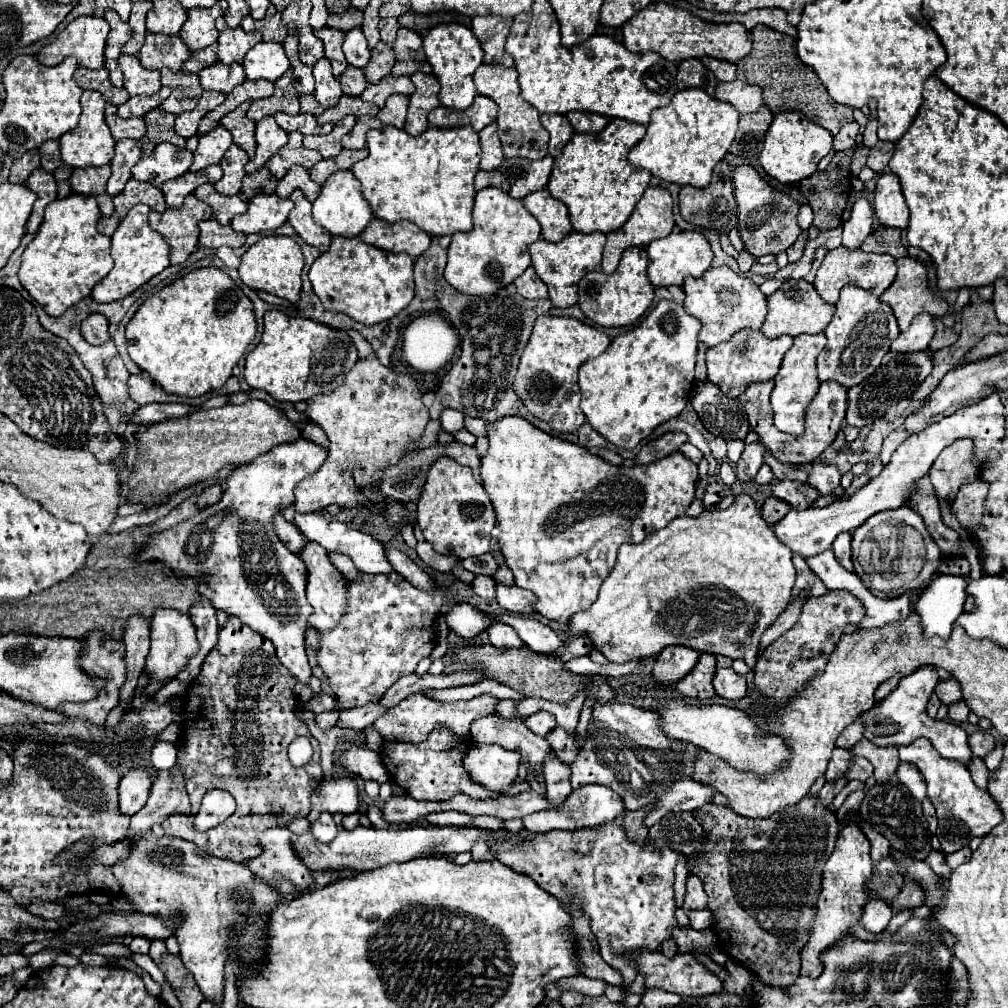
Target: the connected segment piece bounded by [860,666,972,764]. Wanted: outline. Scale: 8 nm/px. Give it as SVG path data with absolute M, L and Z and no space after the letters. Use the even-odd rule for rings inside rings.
M930 666L918 668L910 676L904 676L898 688L890 696L886 696L882 702L872 706L868 712L860 714L864 724L864 738L868 738L876 746L902 746L902 744L912 744L918 738L928 738L934 744L934 748L940 752L940 756L968 764L972 756L968 748L968 734L952 722L930 718L926 712L926 700L934 692L936 682L938 682L938 672Z

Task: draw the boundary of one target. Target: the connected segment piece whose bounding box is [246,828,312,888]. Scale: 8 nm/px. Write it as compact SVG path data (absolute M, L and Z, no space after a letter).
M268 828L262 834L258 834L256 840L262 848L262 854L246 862L252 874L266 880L268 884L274 884L276 872L298 888L308 888L312 884L310 870L296 856L290 844L290 832L286 834L284 828Z

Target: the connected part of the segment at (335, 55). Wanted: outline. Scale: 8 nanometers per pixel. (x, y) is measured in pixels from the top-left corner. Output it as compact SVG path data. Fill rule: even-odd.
M326 26L326 28L322 28L322 30L314 30L314 34L324 42L326 58L330 60L330 64L332 64L332 72L334 72L334 76L338 78L338 76L344 72L344 68L348 66L348 64L346 64L346 58L344 58L344 52L342 52L344 32Z

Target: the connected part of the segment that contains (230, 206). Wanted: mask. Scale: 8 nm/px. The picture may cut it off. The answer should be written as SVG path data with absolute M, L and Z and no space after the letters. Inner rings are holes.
M202 184L196 188L194 196L204 200L214 210L214 218L220 224L230 224L236 214L244 214L248 210L248 204L242 202L238 196L224 196L214 190L212 184Z

